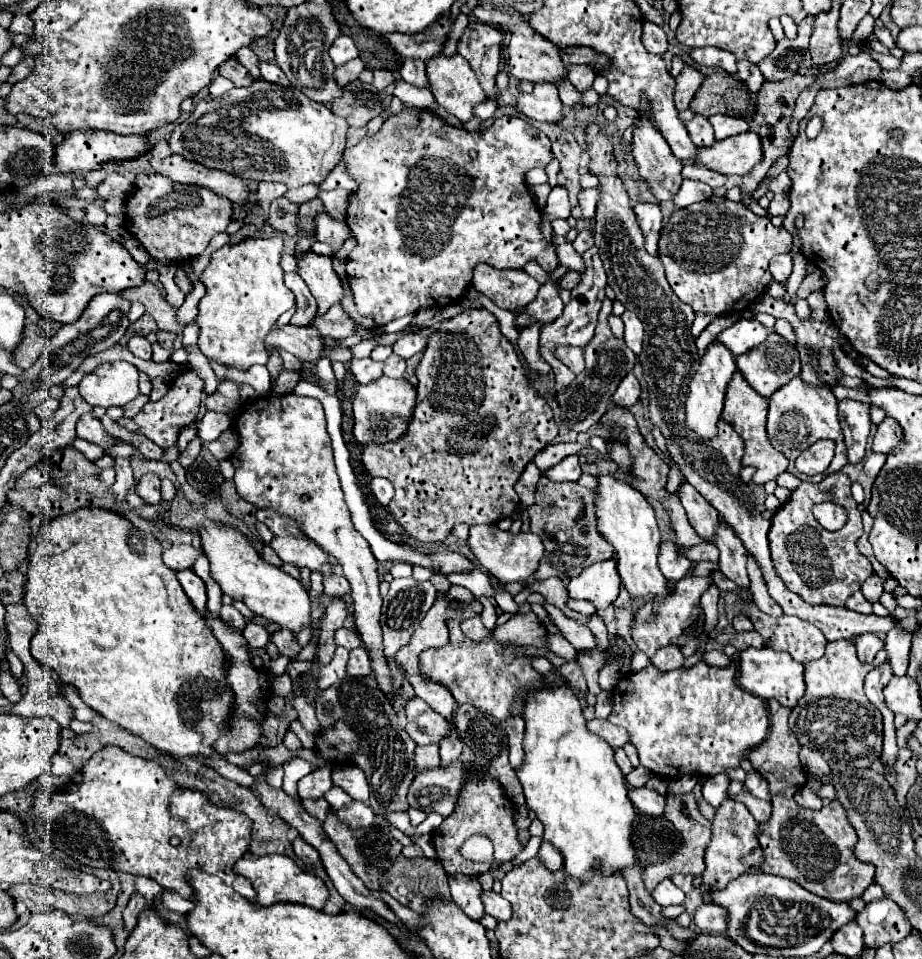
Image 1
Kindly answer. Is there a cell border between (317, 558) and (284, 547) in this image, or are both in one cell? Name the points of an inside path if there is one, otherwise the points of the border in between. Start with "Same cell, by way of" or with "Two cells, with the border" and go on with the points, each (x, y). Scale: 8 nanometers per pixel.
Same cell, by way of (300, 555)

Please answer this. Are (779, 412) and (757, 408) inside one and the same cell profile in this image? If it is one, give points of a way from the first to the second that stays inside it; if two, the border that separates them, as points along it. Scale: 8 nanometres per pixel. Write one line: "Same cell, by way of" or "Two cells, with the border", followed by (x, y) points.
Two cells, with the border (769, 399), (766, 430), (771, 438), (772, 446), (780, 449), (784, 456), (788, 458), (789, 466), (787, 471)

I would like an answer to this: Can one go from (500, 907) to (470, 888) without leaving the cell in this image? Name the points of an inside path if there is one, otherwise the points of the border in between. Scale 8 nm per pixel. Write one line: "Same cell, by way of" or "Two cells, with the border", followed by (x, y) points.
Two cells, with the border (483, 891), (481, 897), (482, 902), (484, 903), (484, 910), (487, 912), (487, 915)

